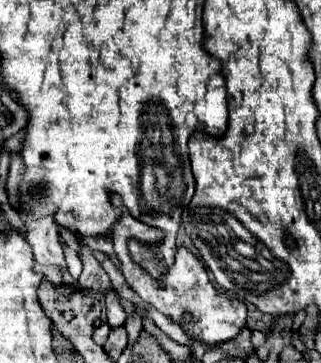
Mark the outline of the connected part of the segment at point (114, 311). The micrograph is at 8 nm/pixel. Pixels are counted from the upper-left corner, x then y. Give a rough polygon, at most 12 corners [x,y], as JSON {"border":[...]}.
{"border":[[117,292],[105,296],[107,324],[111,330],[121,328],[127,314],[117,302]]}

